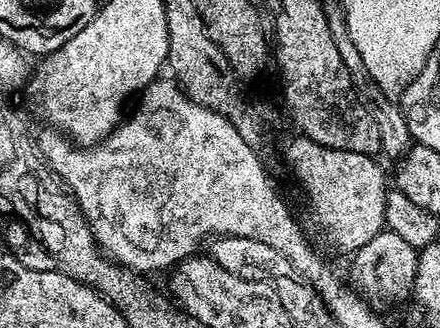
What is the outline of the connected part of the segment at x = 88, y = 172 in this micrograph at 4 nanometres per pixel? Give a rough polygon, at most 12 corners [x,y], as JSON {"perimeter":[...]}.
{"perimeter":[[172,77],[93,147],[36,146],[105,258],[316,249],[259,152]]}

